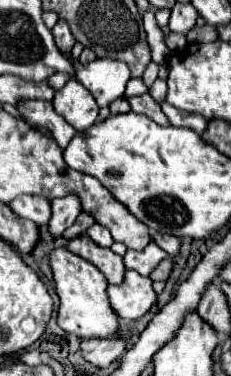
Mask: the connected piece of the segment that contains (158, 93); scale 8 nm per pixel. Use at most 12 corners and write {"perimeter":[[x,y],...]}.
{"perimeter":[[156,79],[150,87],[150,95],[156,103],[164,103],[166,81]]}

